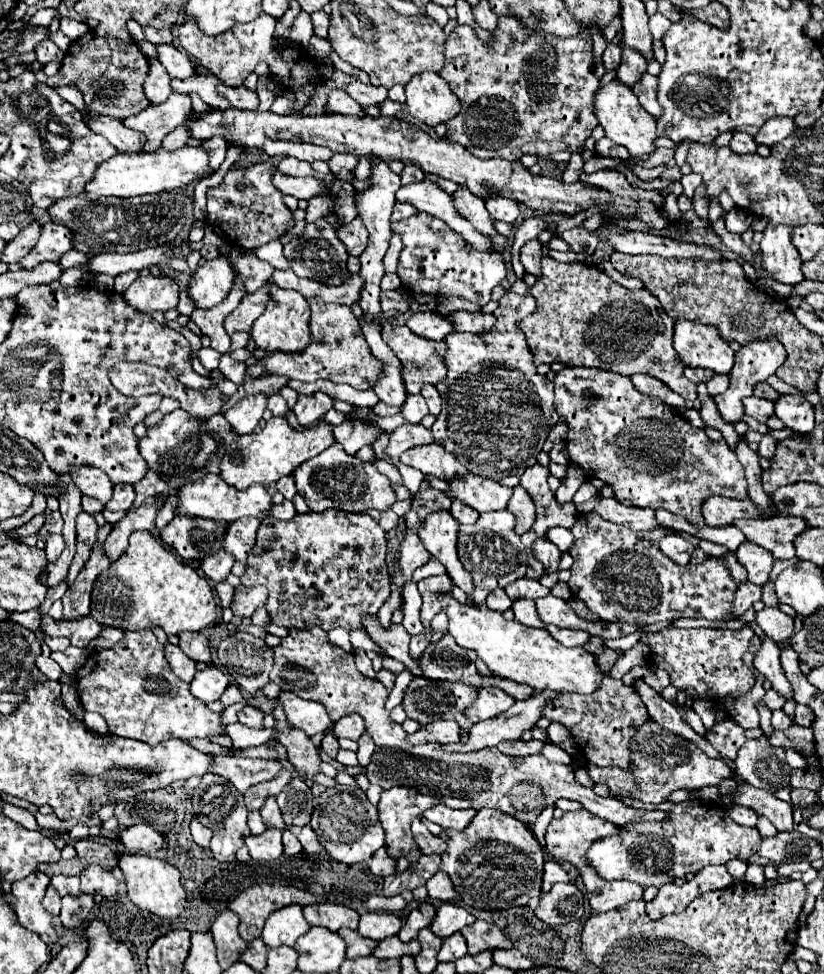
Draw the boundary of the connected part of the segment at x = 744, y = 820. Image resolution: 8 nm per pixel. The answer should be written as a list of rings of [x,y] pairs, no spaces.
[[[746,806],[728,808],[728,816],[740,826],[756,826],[756,820],[758,820],[756,812],[752,808],[746,808]]]

